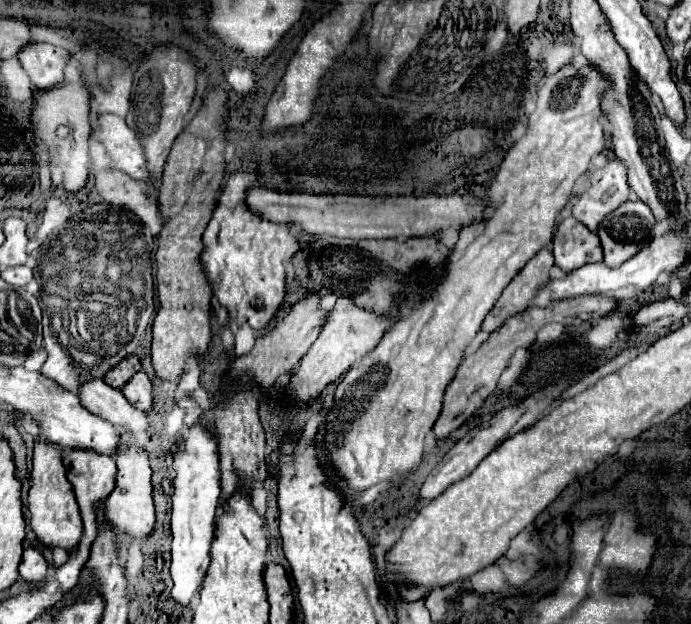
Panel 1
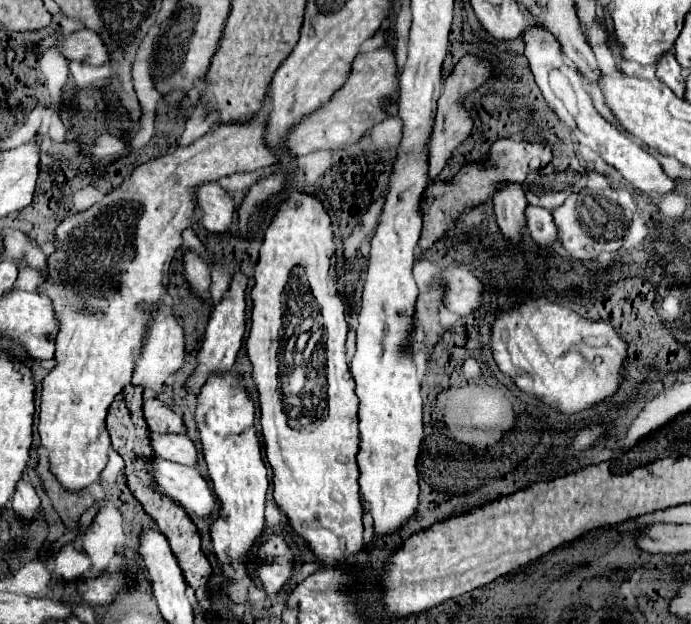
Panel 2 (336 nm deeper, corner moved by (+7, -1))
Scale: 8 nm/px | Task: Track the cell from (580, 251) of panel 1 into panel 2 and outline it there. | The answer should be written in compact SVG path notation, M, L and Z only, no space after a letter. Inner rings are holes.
M527 206L527 228L535 244L543 250L549 250L559 240L553 216L545 208Z

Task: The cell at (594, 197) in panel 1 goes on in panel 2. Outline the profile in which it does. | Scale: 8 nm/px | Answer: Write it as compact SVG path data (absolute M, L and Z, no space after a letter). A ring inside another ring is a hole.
M553 158L551 164L527 176L523 182L529 204L549 212L559 208L571 194L587 186L587 166L577 158Z

